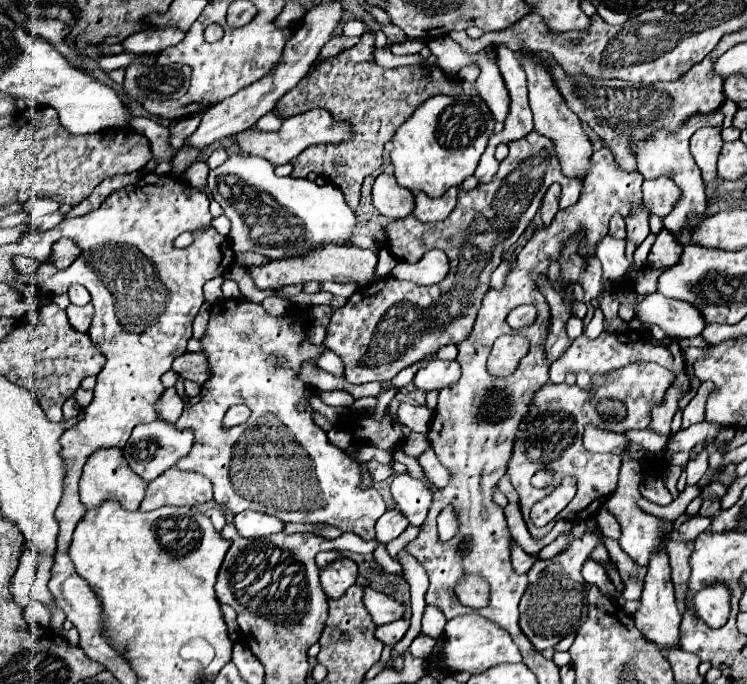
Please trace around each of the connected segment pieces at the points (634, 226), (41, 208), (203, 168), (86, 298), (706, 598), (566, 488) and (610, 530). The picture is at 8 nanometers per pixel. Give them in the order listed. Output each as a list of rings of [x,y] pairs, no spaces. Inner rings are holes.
[[[644,205],[632,211],[632,215],[626,219],[626,231],[628,231],[626,241],[634,243],[638,247],[650,235],[648,217],[650,217],[650,211]]]
[[[34,197],[34,199],[30,199],[26,205],[24,205],[24,209],[30,213],[30,217],[32,219],[38,219],[38,217],[42,217],[42,215],[46,215],[46,213],[52,213],[52,211],[56,211],[60,205],[54,201],[54,199],[46,199],[46,197]]]
[[[196,161],[184,171],[184,179],[188,181],[188,185],[192,185],[198,191],[206,189],[206,177],[208,177],[206,161]]]
[[[72,285],[68,289],[68,295],[70,295],[70,301],[74,305],[88,305],[92,299],[90,299],[90,293],[82,287],[82,285]]]
[[[725,583],[710,586],[708,590],[694,593],[692,605],[696,615],[710,627],[722,627],[728,621],[731,592]]]
[[[566,477],[558,489],[554,489],[548,497],[544,497],[542,501],[538,501],[532,507],[532,513],[530,513],[532,523],[538,527],[546,525],[572,501],[574,495],[576,495],[576,483],[574,483],[574,479]]]
[[[601,507],[596,513],[596,521],[604,536],[614,540],[619,539],[621,535],[620,526],[615,517],[611,516],[605,507]]]

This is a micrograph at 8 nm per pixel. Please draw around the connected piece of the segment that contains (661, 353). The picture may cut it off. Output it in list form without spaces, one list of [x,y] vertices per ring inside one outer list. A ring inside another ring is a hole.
[[[626,331],[626,333],[602,333],[598,339],[590,339],[586,335],[580,335],[578,339],[572,341],[572,345],[566,349],[566,353],[556,359],[554,363],[550,363],[550,381],[552,383],[562,383],[566,373],[572,371],[574,375],[578,375],[580,371],[586,371],[590,375],[606,375],[610,371],[616,371],[628,363],[634,363],[637,361],[654,361],[670,371],[676,371],[678,379],[676,379],[676,385],[686,385],[688,379],[684,377],[684,359],[682,359],[682,353],[676,351],[676,357],[672,355],[672,351],[668,351],[666,343],[660,343],[660,341],[648,341],[648,333],[632,333],[632,331]]]

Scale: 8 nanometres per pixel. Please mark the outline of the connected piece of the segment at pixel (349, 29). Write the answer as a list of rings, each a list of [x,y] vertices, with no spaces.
[[[357,19],[348,21],[343,27],[346,36],[360,36],[367,31],[365,24]]]

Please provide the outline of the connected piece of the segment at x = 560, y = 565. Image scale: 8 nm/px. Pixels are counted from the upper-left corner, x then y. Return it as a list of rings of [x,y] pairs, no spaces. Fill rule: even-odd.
[[[586,531],[580,539],[570,539],[568,547],[560,551],[556,557],[546,561],[536,561],[528,575],[528,589],[520,599],[520,629],[532,641],[536,651],[544,651],[554,647],[566,635],[576,633],[576,627],[582,625],[586,617],[586,581],[580,575],[580,565],[588,559],[588,555],[602,545],[602,533]]]

